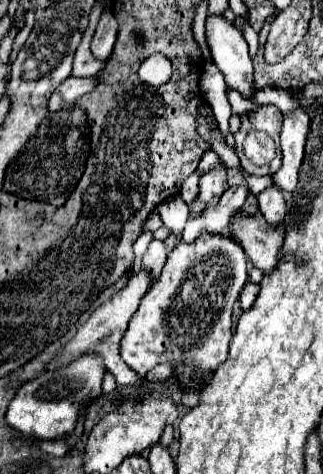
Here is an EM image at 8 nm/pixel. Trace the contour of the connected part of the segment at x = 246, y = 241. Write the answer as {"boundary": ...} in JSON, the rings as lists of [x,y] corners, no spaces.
{"boundary":[[[236,211],[234,221],[230,223],[230,233],[244,247],[250,263],[256,269],[268,273],[276,267],[284,241],[282,225],[278,229],[272,229],[260,213],[242,215]]]}

